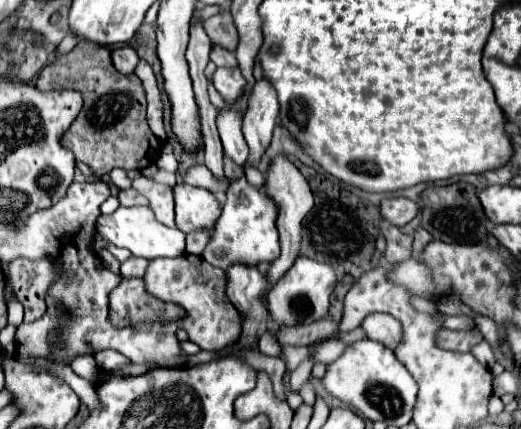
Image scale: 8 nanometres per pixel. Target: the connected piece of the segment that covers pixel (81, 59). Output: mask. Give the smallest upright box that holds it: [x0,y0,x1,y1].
[37,44,161,178]

